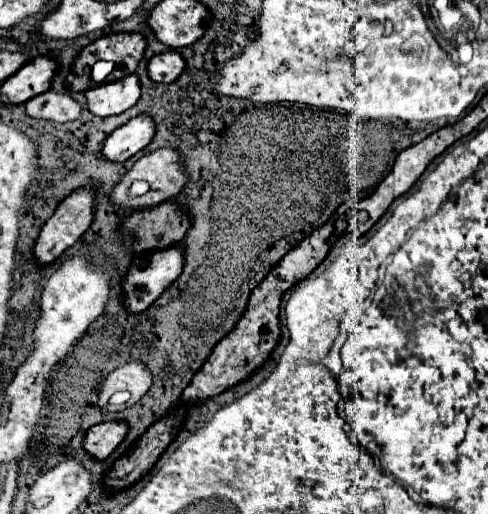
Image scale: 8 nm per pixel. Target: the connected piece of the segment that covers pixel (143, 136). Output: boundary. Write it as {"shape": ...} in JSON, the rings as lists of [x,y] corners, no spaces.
{"shape":[[[138,114],[124,126],[116,128],[104,142],[102,154],[112,162],[124,162],[150,144],[156,136],[156,122],[148,114]]]}

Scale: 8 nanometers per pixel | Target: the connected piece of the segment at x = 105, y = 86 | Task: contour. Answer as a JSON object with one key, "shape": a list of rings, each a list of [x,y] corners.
{"shape":[[[136,74],[120,78],[116,82],[102,82],[86,92],[88,110],[96,116],[112,116],[132,108],[140,98],[140,80]]]}

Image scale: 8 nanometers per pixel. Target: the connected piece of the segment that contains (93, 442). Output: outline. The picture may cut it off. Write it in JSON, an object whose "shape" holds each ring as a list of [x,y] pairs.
{"shape":[[[112,420],[112,422],[102,422],[92,426],[86,432],[86,440],[84,440],[84,448],[88,450],[88,454],[92,454],[98,460],[108,458],[114,448],[124,440],[124,436],[128,434],[128,422],[126,420]]]}

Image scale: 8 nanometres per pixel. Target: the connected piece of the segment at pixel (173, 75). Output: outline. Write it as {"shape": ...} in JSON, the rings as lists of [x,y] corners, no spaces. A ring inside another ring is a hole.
{"shape":[[[168,50],[168,52],[158,54],[150,60],[148,74],[154,82],[166,82],[168,84],[168,82],[174,82],[182,74],[184,66],[186,66],[186,62],[180,56],[180,52]]]}

